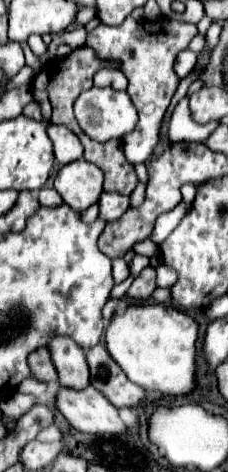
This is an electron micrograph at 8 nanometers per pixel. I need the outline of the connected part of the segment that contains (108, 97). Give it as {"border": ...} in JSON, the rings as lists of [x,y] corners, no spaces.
{"border":[[[92,87],[88,91],[82,91],[74,103],[74,113],[84,133],[102,143],[110,139],[120,139],[122,135],[130,133],[138,123],[136,109],[130,101],[130,95],[126,91],[116,91],[110,87]]]}

